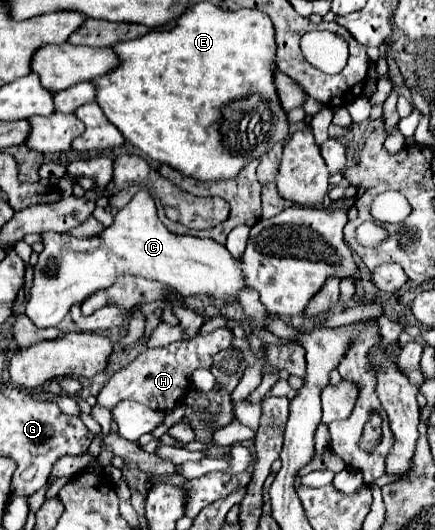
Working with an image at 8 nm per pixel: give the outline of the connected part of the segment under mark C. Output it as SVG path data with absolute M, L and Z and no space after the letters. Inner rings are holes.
M141 189L99 237L75 239L67 233L43 233L45 249L33 267L35 277L25 313L39 329L55 327L73 303L85 301L93 291L113 285L115 277L131 273L165 283L185 297L199 293L211 295L217 303L233 303L243 287L253 287L259 291L260 301L269 313L293 317L307 307L309 299L323 287L329 275L341 279L353 277L357 281L359 271L355 259L343 241L347 211L349 207L327 211L295 205L271 219L259 219L251 227L243 259L237 261L225 245L213 239L177 237L169 233L157 217L153 197Z

